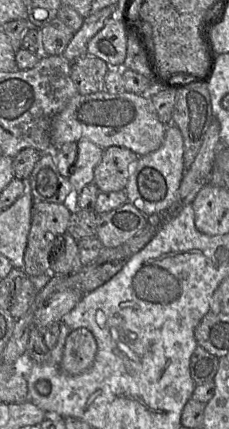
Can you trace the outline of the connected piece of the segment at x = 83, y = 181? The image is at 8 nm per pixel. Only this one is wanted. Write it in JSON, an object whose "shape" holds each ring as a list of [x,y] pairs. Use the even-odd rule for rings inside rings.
{"shape":[[[79,140],[77,143],[77,159],[74,172],[68,177],[74,192],[80,192],[84,186],[93,183],[94,169],[102,159],[103,150],[89,140]]]}

